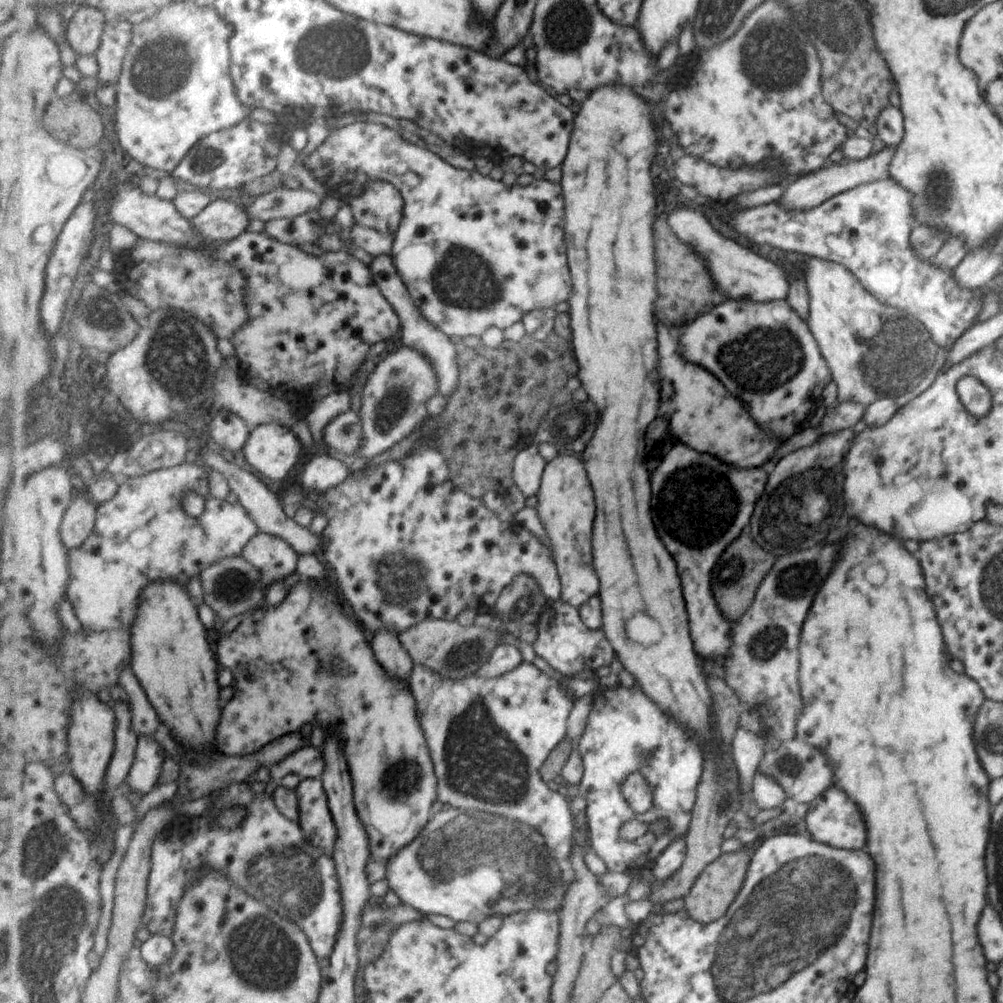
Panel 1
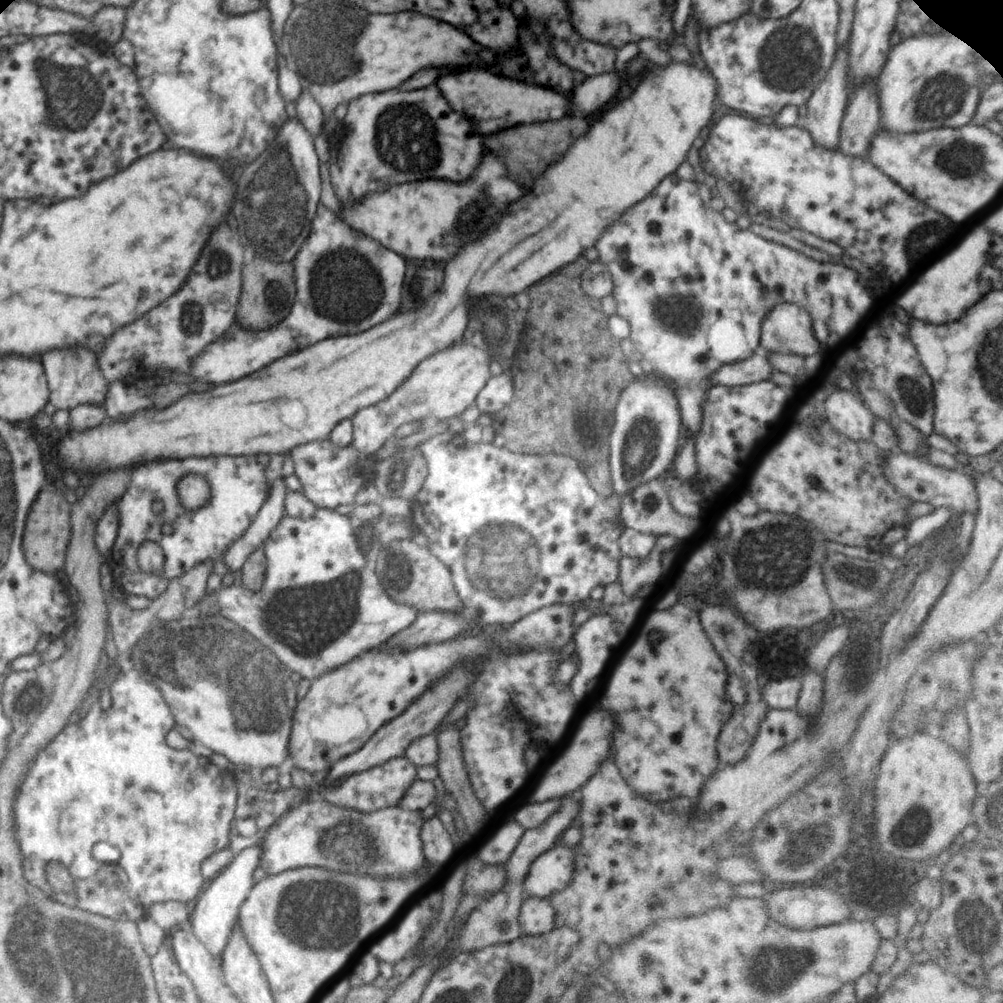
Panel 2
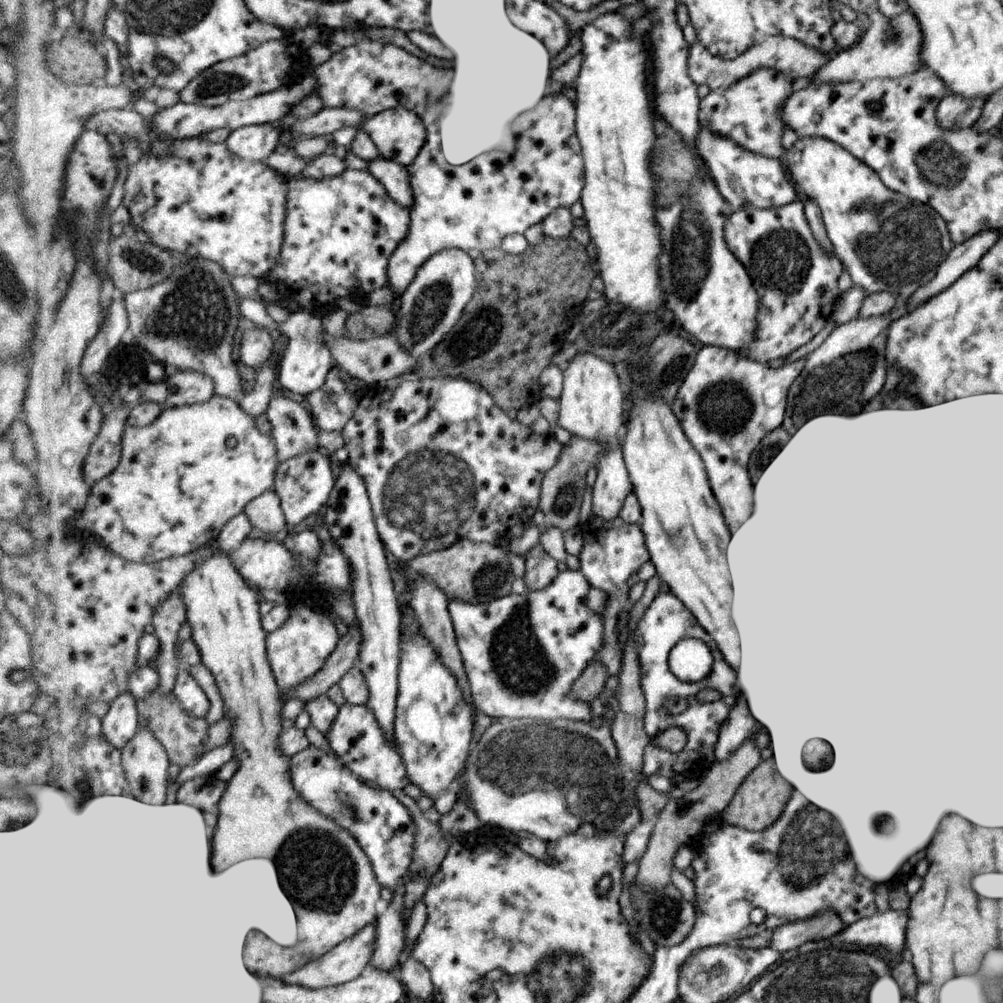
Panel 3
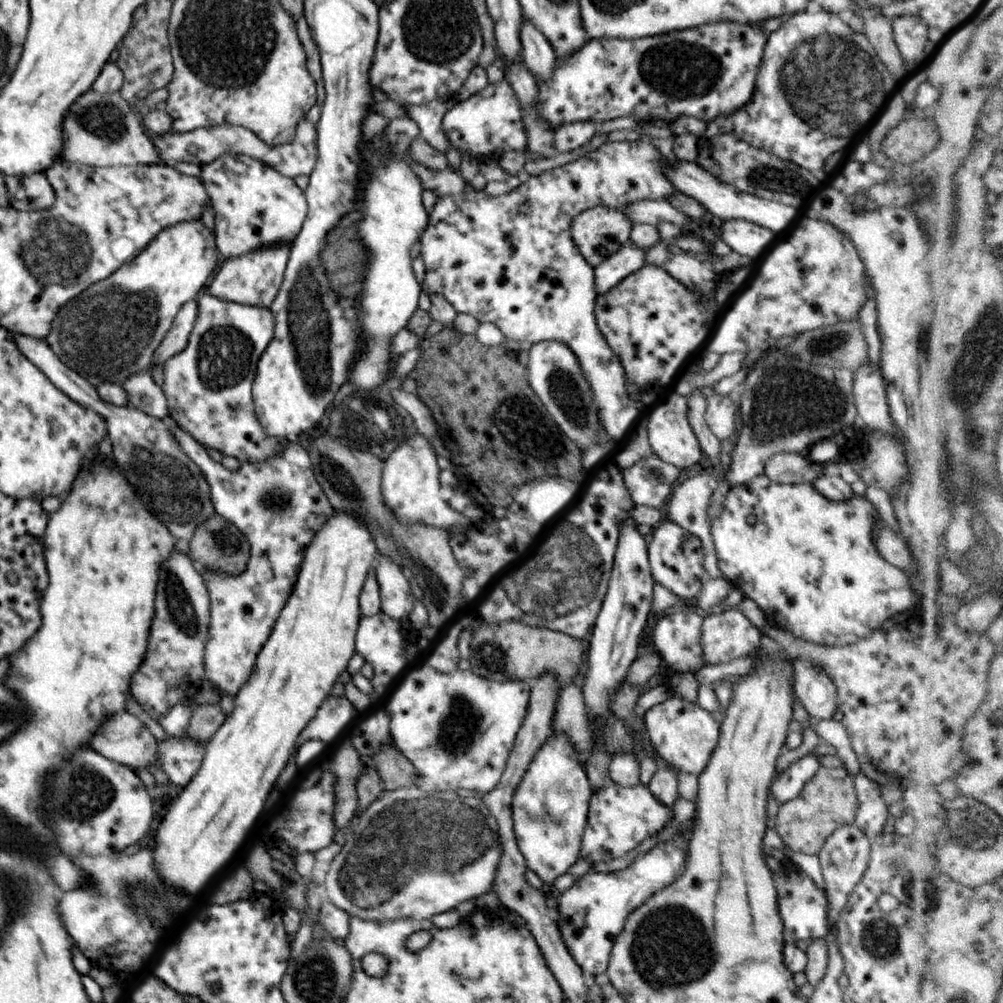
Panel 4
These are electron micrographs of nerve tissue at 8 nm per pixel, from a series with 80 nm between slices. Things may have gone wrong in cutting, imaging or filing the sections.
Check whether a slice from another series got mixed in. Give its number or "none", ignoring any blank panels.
none

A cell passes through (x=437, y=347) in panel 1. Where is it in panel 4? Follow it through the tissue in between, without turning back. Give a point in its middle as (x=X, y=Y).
(x=631, y=258)

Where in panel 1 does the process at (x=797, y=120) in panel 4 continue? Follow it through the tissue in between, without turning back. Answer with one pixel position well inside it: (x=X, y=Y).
(x=174, y=85)

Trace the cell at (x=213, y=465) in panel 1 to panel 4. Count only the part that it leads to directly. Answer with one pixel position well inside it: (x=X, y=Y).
(x=689, y=507)

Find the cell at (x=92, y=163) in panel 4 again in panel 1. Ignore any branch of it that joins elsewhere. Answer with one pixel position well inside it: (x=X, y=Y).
(x=806, y=191)

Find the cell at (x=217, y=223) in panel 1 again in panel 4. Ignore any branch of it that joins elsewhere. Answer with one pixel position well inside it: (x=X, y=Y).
(x=746, y=238)

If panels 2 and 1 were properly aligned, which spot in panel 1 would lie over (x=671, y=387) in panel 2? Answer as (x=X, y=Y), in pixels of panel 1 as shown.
(x=420, y=337)

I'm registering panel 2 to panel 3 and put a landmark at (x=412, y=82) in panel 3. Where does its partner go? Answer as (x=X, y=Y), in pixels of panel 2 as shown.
(x=807, y=283)

